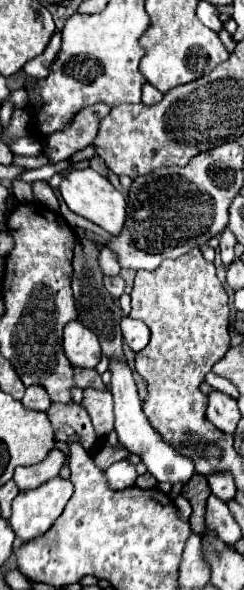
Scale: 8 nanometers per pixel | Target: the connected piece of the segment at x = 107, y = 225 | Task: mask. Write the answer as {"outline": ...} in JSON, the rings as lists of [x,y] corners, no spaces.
{"outline":[[[92,168],[72,170],[68,176],[62,178],[58,190],[62,194],[62,200],[66,202],[66,206],[74,214],[84,216],[86,220],[90,220],[96,226],[100,226],[106,232],[110,232],[112,236],[118,236],[118,232],[122,230],[124,220],[126,220],[126,200],[124,200],[124,196],[104,176],[100,176]]]}

